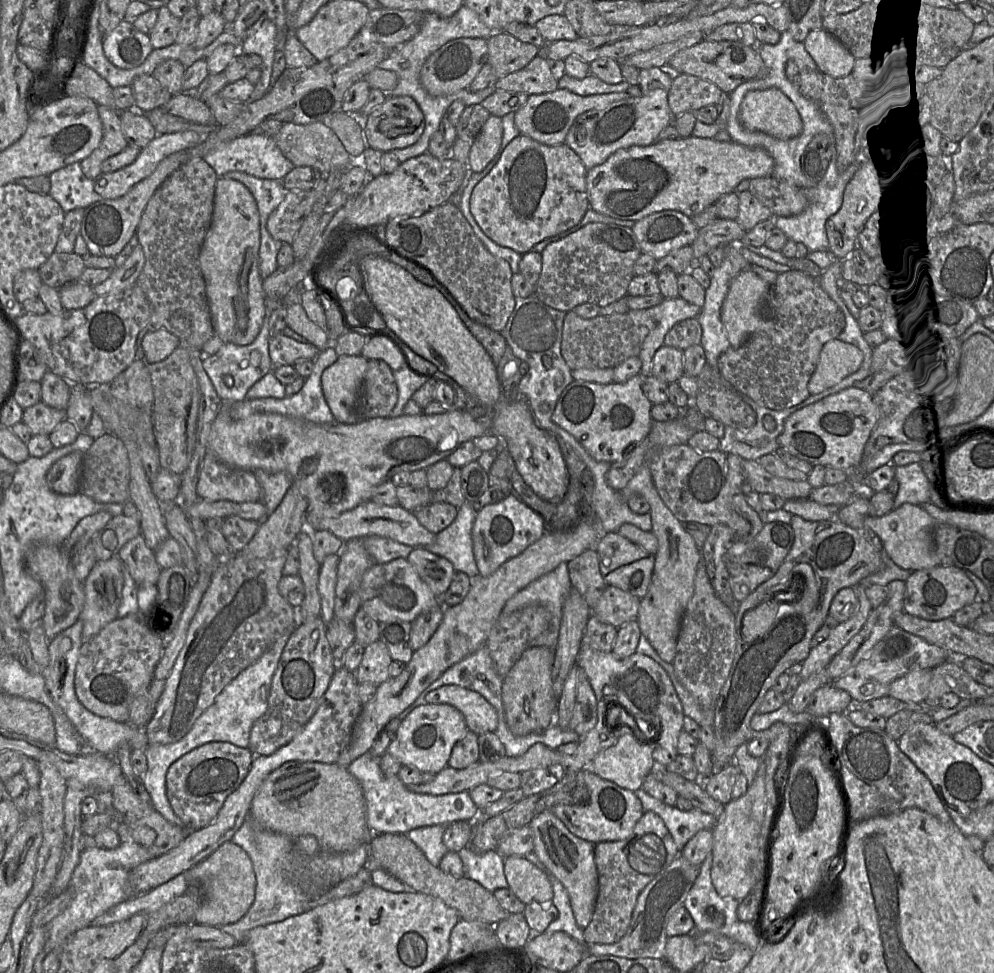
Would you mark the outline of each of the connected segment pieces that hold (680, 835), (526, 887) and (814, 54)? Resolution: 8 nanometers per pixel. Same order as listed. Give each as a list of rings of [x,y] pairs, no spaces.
[[[642,788],[635,791],[640,799],[644,812],[656,813],[670,832],[679,852],[682,852],[686,843],[699,831],[711,829],[717,824],[717,818],[699,809],[681,811],[653,798]]]
[[[524,856],[504,857],[504,873],[509,889],[525,905],[552,903],[553,888],[547,874]]]
[[[824,28],[809,32],[804,46],[818,69],[830,76],[845,76],[854,68],[855,54]]]

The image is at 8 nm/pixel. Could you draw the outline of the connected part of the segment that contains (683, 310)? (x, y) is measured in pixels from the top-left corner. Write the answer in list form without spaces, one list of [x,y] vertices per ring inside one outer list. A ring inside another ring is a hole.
[[[677,297],[664,299],[661,303],[646,309],[630,309],[627,312],[639,329],[639,337],[642,341],[639,354],[640,373],[644,377],[651,375],[653,356],[664,345],[664,338],[669,330],[682,320],[697,317],[700,310],[700,307]]]

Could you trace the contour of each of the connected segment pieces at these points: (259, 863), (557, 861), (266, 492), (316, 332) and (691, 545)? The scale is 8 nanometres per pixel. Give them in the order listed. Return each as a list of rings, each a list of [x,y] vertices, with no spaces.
[[[248,816],[230,841],[248,854],[256,874],[255,899],[250,909],[237,922],[218,926],[237,942],[243,943],[249,932],[256,927],[281,922],[306,912],[309,904],[318,897],[307,894],[299,882],[283,869],[284,862],[290,859],[290,849],[295,846],[294,839],[264,829]]]
[[[552,810],[537,815],[528,825],[534,837],[534,852],[548,870],[563,884],[578,926],[585,929],[593,915],[598,895],[598,872],[595,863],[595,844],[572,834]]]
[[[258,469],[254,473],[262,490],[260,501],[265,505],[270,515],[284,499],[292,485],[292,478],[284,472],[268,473]]]
[[[299,303],[287,307],[286,322],[293,331],[306,338],[320,351],[332,343],[327,333],[308,318],[303,306]]]
[[[645,462],[620,492],[626,500],[632,495],[641,495],[650,505],[651,531],[657,538],[658,549],[655,554],[655,565],[648,591],[640,601],[637,622],[641,634],[648,639],[659,656],[672,664],[676,656],[682,617],[694,594],[696,569],[702,560],[701,548],[684,529],[683,523],[662,501],[653,483],[650,469]]]

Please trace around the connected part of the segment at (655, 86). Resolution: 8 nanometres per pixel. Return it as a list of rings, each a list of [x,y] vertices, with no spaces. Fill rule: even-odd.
[[[664,67],[639,70],[639,97],[625,98],[609,104],[601,110],[589,110],[580,114],[569,129],[564,143],[582,160],[587,170],[604,163],[619,149],[631,146],[648,146],[657,140],[659,133],[674,124],[676,117],[668,105],[668,93],[673,73]]]

